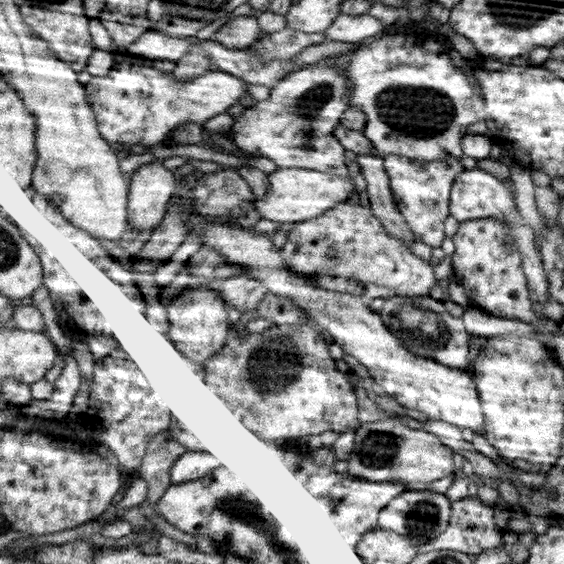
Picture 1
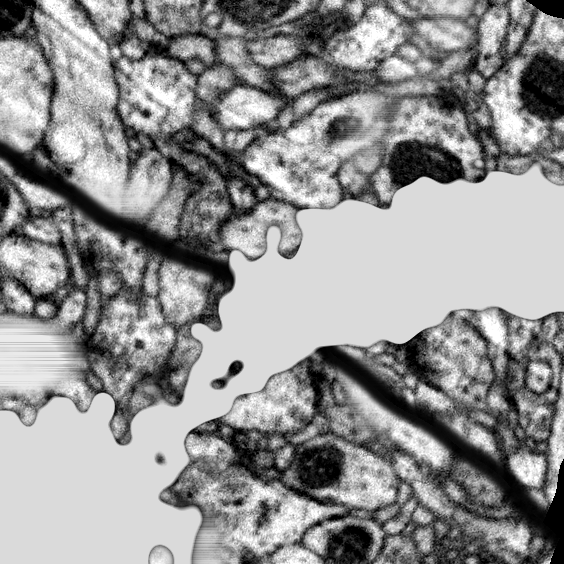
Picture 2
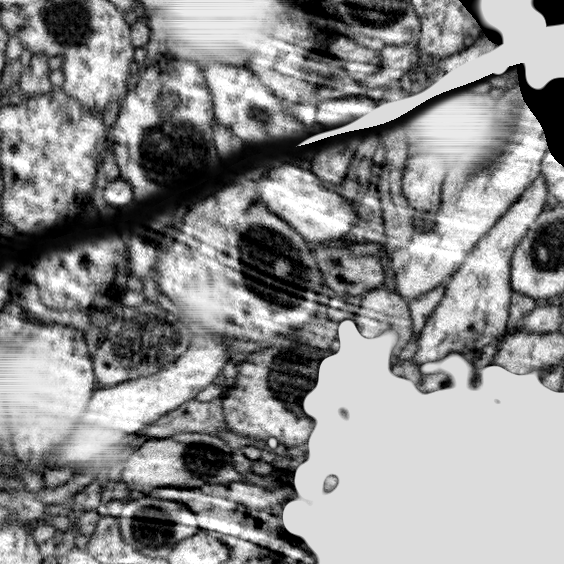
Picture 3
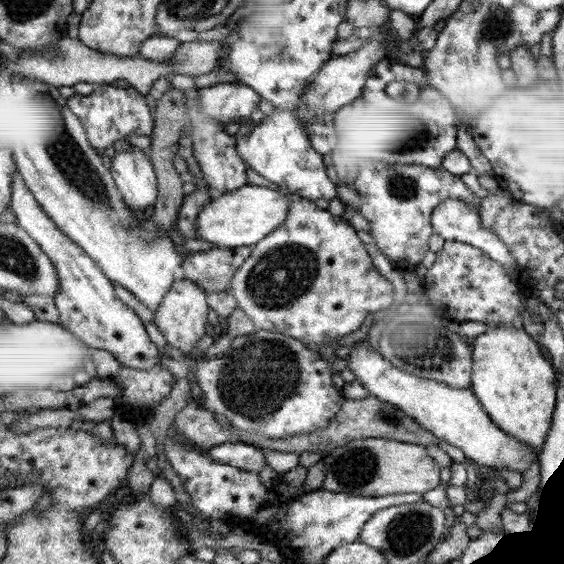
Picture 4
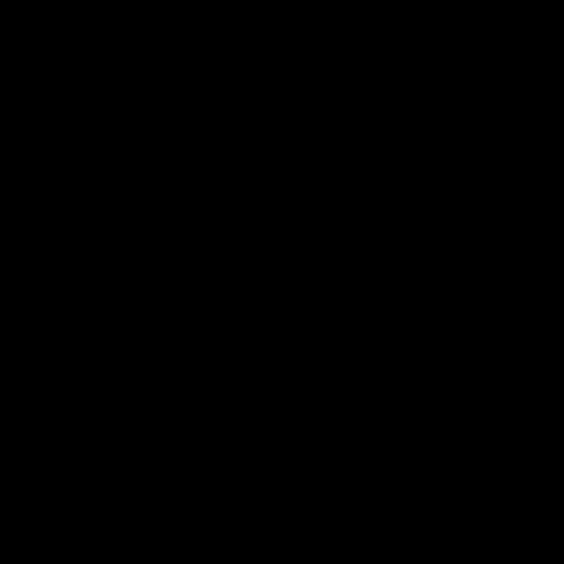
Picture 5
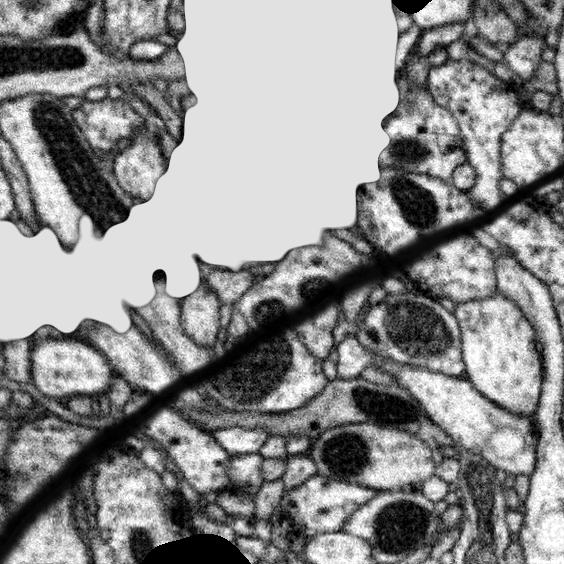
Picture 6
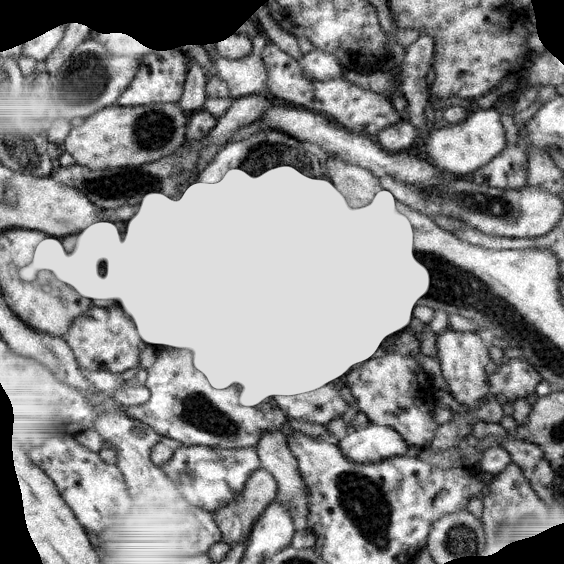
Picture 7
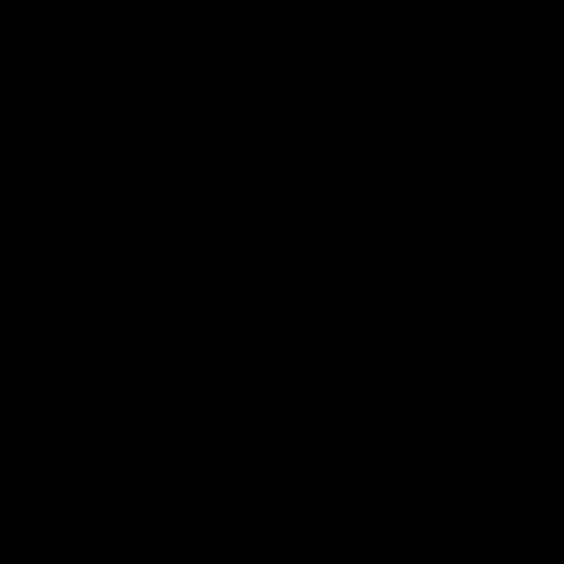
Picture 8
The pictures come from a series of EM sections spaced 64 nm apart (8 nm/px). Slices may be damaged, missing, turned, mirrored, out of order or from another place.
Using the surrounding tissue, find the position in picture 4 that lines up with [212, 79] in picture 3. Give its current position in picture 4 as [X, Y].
[355, 71]

